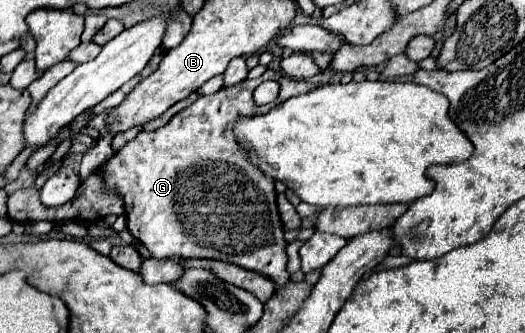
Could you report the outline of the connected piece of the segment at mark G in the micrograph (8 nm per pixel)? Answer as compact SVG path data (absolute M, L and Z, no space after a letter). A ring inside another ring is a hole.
M268 69L258 79L246 79L238 85L222 87L214 95L198 97L198 101L176 113L164 127L152 133L140 133L132 143L128 143L120 153L116 153L102 165L106 187L118 191L124 199L126 217L130 217L130 233L152 253L152 257L218 259L250 271L258 271L270 277L276 285L284 285L290 279L290 273L286 271L286 241L284 227L276 209L274 181L262 175L252 163L248 163L244 149L232 135L232 127L240 117L260 115L270 109L270 103L256 105L252 97L254 89L268 79L280 81L280 95L274 101L276 105L294 95L308 93L316 87L314 83L288 79L286 75L278 75L276 71Z

